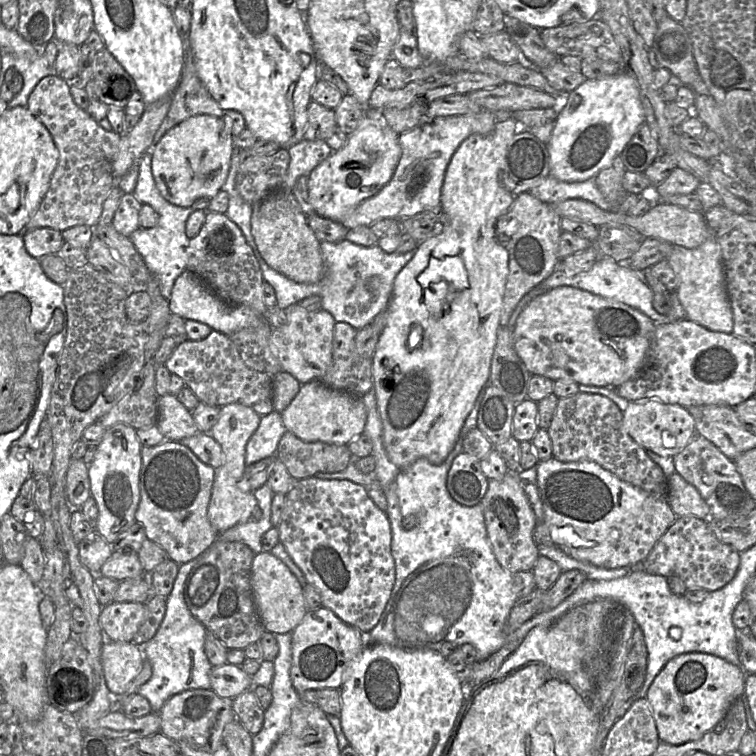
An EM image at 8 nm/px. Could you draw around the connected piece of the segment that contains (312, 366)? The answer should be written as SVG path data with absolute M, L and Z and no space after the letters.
M297 303L286 307L285 312L286 323L271 329L272 353L278 358L283 371L292 374L301 384L320 379L332 363L334 317L324 309L308 311Z

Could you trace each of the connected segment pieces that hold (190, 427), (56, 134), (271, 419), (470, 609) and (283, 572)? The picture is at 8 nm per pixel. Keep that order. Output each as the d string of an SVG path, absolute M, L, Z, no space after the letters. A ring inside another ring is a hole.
M175 395L159 397L157 425L167 440L180 441L200 432L188 410Z
M50 75L39 81L28 99L27 109L44 124L51 134L59 151L59 160L51 178L50 187L38 210L27 223L25 231L49 227L62 232L77 225L94 228L99 221L108 193L116 185L112 164L119 149L121 134L106 131L85 110L80 108L72 98L70 87L71 82L58 75Z
M272 410L270 413L262 415L258 428L246 444L246 465L275 456L278 443L286 431L287 429L283 424L281 413Z
M374 388L362 396L366 407L367 419L364 432L372 441L372 455L375 458L375 469L372 473L362 473L355 466L355 460L360 457L351 455L351 461L346 469L333 473L318 473L321 479L347 479L363 486L379 483L387 499L386 514L391 525L391 549L395 561L395 583L390 599L379 622L367 634L369 645L386 644L404 650L433 649L439 651L445 642L451 642L457 647L465 643L472 644L477 650L477 661L483 661L498 652L506 643L516 644L516 649L522 643L530 630L537 626L547 626L553 621L550 614L556 609L540 611L522 624L508 638L504 635L504 627L515 602L513 574L504 569L497 561L485 524L481 504L465 506L455 501L447 489L447 476L453 460L459 453L453 453L461 445L462 427L453 450L445 461L439 465L432 464L426 458L419 458L413 464L400 470L393 464L383 444L383 427L379 416ZM414 515L417 525L411 530L402 527L403 517Z
M270 552L255 554L251 568L252 596L258 617L272 634L291 633L307 613L303 588L289 568Z

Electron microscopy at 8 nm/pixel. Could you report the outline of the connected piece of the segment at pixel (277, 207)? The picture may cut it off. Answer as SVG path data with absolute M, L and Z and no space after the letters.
M288 190L275 192L253 206L251 233L259 253L274 270L297 283L316 283L326 275L320 242L307 224L293 193Z

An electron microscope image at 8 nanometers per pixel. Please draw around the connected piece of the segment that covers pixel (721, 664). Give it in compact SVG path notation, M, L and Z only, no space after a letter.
M683 653L658 673L646 698L651 706L659 740L680 745L701 739L720 723L731 704L745 693L746 672L741 666L707 653Z

